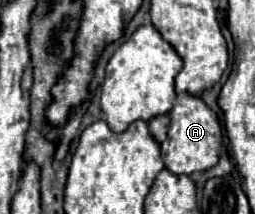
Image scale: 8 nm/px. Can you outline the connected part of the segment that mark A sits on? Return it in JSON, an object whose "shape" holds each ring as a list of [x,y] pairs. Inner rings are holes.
{"shape":[[[180,93],[176,105],[170,111],[168,139],[162,143],[162,157],[166,169],[170,169],[176,175],[206,171],[218,163],[220,145],[222,145],[222,127],[218,115],[200,97]]]}

